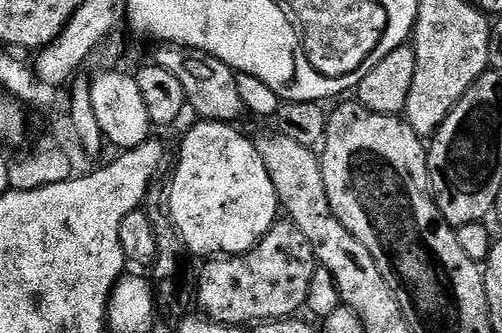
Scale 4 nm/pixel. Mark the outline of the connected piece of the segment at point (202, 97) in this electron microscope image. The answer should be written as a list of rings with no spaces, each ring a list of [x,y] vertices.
[[[163,44],[158,49],[153,58],[154,65],[177,76],[181,88],[185,88],[188,107],[192,111],[195,109],[200,119],[235,124],[239,117],[244,117],[243,101],[237,92],[236,71],[231,70],[221,60],[200,50],[191,50],[188,46]]]

